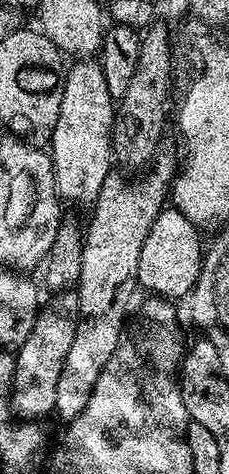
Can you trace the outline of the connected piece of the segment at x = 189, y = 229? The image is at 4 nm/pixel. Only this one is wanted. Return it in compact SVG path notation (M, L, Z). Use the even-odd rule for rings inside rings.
M164 207L156 215L152 227L148 230L148 239L144 239L144 247L140 247L140 263L138 264L138 284L151 294L164 299L185 298L194 292L194 284L200 275L200 267L204 256L204 241L199 226L185 217L179 209Z

